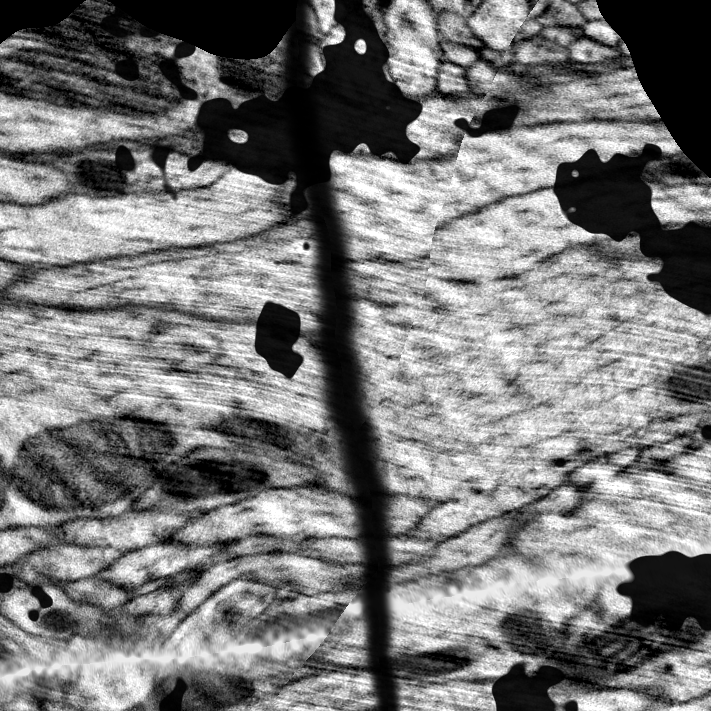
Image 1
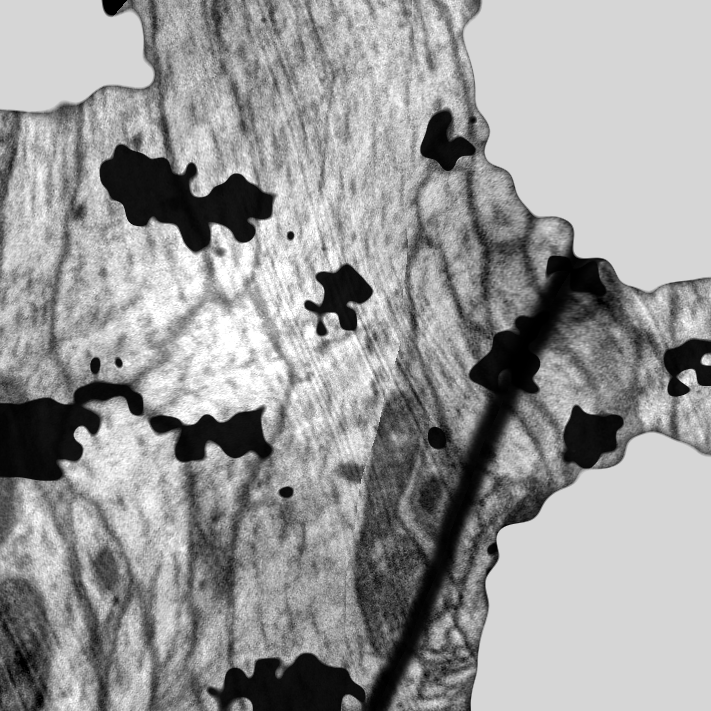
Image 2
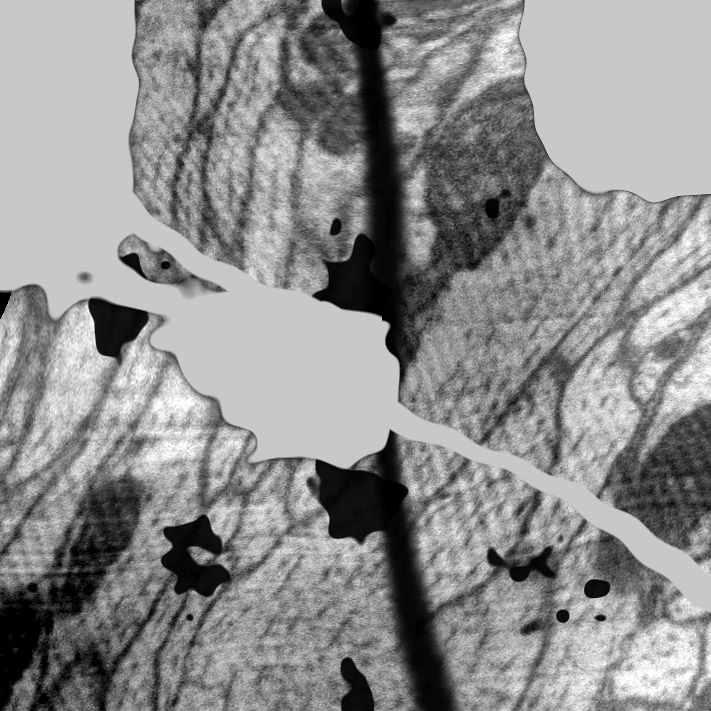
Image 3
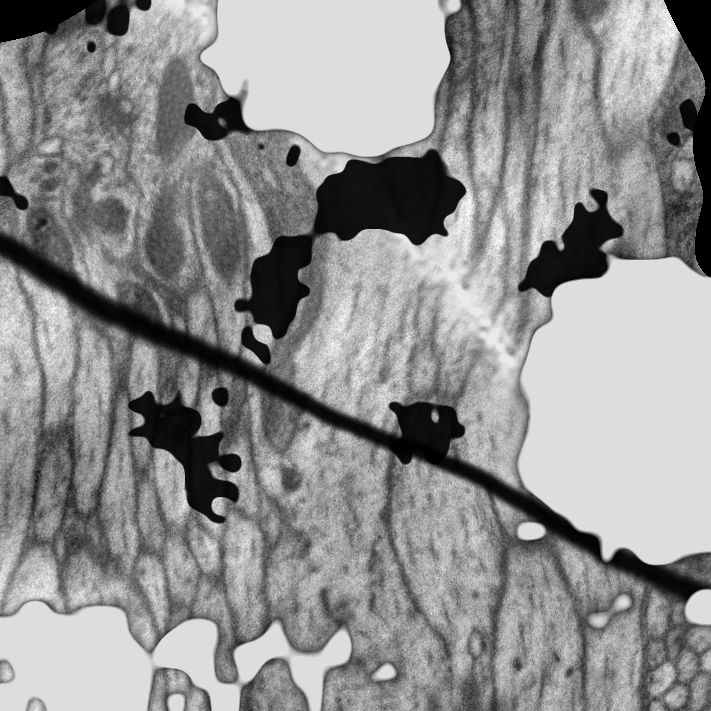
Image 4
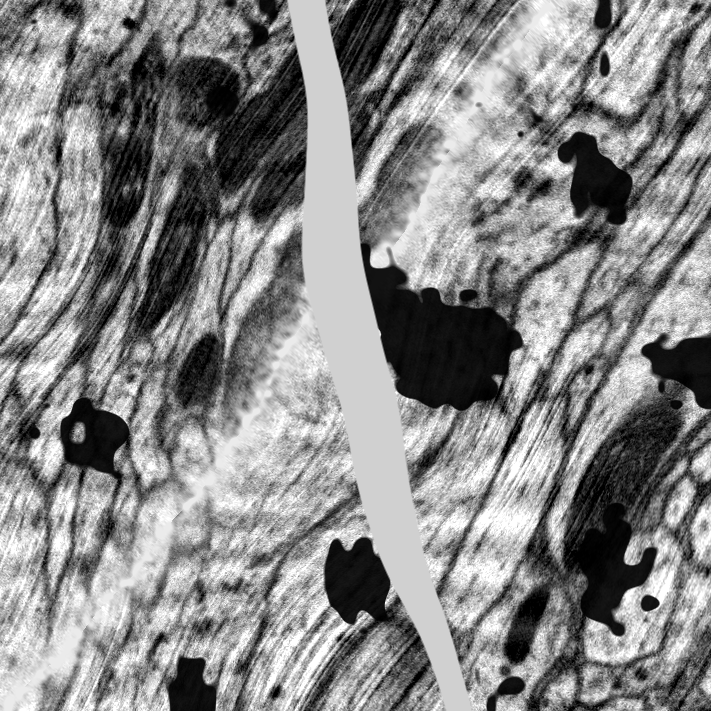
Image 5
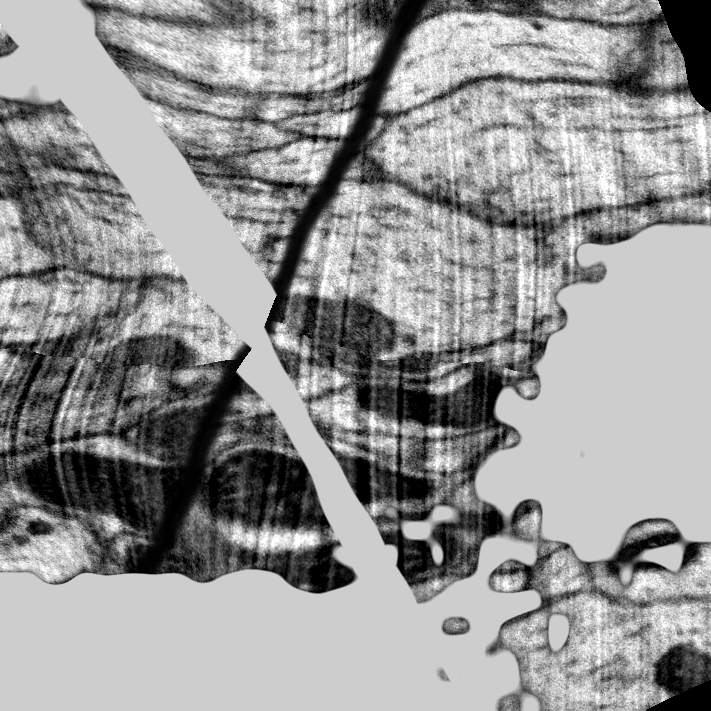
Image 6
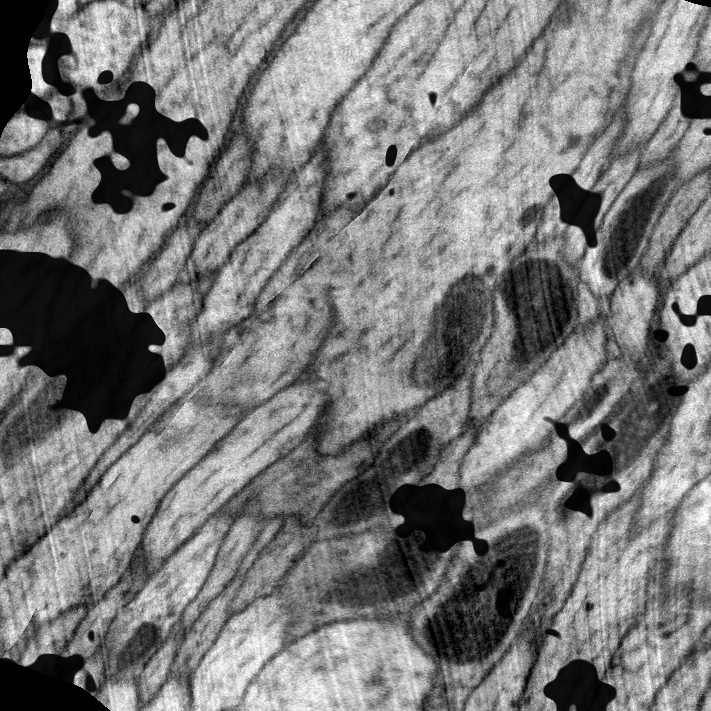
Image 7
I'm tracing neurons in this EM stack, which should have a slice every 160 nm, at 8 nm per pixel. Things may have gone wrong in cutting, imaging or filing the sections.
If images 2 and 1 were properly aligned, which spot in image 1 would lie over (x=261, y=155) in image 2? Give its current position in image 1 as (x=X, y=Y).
(x=551, y=276)

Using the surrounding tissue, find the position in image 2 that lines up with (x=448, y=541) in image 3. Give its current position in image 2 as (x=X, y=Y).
(x=238, y=335)

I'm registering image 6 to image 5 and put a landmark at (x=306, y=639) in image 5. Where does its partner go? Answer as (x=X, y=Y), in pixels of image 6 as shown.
(x=572, y=143)

